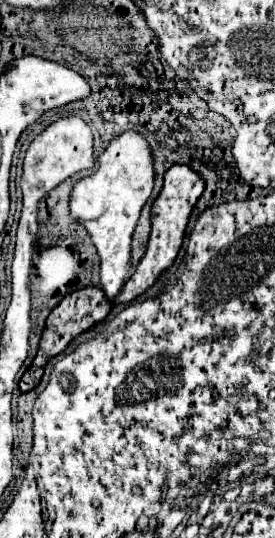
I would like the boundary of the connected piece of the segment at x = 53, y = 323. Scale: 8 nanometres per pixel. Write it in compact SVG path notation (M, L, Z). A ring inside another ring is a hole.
M82 288L82 290L76 290L76 292L70 292L62 298L62 302L50 312L48 320L46 320L46 328L42 332L42 340L40 340L40 348L38 348L38 354L32 362L32 368L28 368L28 372L24 374L20 386L24 388L24 392L28 392L30 388L34 388L38 384L38 380L42 378L44 374L44 366L50 358L58 356L78 334L90 330L94 324L102 322L108 312L112 310L112 302L108 298L104 298L104 292L100 288Z

